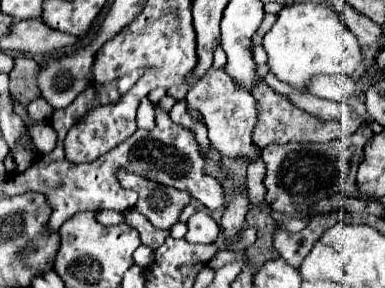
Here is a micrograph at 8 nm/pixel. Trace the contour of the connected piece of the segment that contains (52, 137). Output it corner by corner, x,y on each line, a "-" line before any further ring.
40,122
40,124
30,124
32,126
32,140
34,146
38,148
40,154
48,154
56,148
56,132
52,130
52,126
48,122

